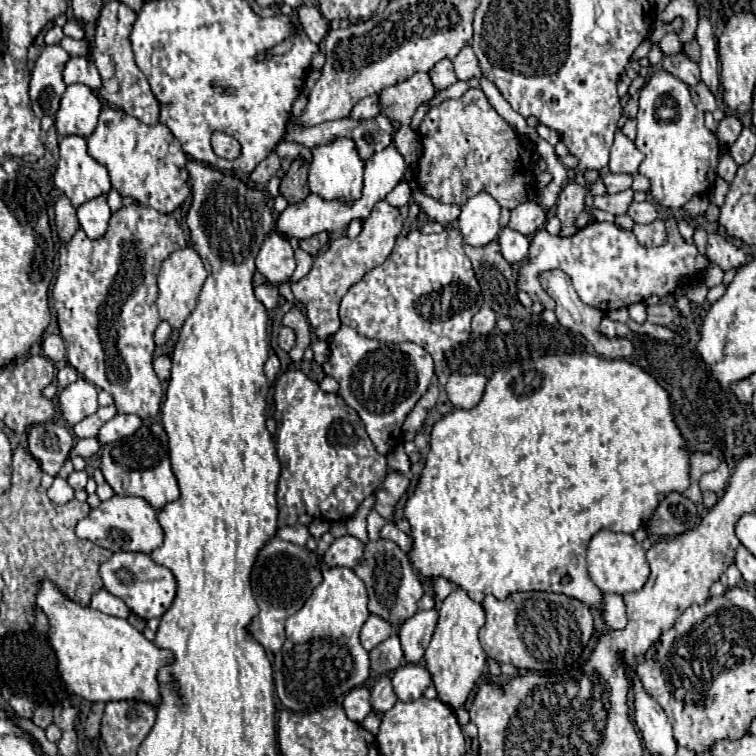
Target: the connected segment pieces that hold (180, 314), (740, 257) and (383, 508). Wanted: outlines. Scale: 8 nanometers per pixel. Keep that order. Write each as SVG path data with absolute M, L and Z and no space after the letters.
M184 246L176 252L172 252L160 266L160 272L158 272L158 300L156 300L156 306L160 310L160 316L162 320L166 320L172 328L180 328L184 324L184 320L188 318L188 314L194 310L196 306L196 296L206 280L208 272L206 272L206 266L200 258L200 254L192 248L192 246Z
M718 232L708 236L706 254L722 270L732 270L732 268L736 270L736 268L740 268L740 266L746 264L746 254L742 252L742 248L734 246L726 236L722 236Z
M390 470L386 476L384 476L384 482L380 484L380 488L374 492L374 498L376 498L376 504L374 504L374 510L386 518L386 520L392 520L392 512L394 512L394 506L398 502L398 498L406 492L410 480L396 472L396 470Z

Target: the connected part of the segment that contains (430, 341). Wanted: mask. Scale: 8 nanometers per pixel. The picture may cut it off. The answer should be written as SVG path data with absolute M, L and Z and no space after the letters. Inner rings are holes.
M446 226L440 234L422 234L418 230L398 236L392 254L384 264L370 270L358 284L354 284L340 304L340 320L344 326L354 328L360 336L380 342L414 342L422 346L436 362L444 358L444 352L452 346L468 340L470 320L482 308L482 294L474 276L472 264L464 254L460 232Z

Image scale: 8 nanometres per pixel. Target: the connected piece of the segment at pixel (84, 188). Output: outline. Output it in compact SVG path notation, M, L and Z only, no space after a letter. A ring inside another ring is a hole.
M80 136L62 138L62 142L60 142L60 158L58 158L56 174L54 174L54 184L70 200L70 204L74 208L82 206L88 200L104 196L104 194L108 194L112 190L110 178L108 178L108 170L102 164L98 164L94 158L88 156L86 140L80 138Z

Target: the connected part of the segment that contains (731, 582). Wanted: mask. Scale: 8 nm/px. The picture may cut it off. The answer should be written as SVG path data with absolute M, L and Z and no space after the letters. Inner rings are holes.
M732 564L732 566L728 566L726 572L720 576L720 582L722 582L724 586L728 586L728 588L734 588L734 586L738 586L738 584L742 582L742 574L740 574L740 570Z

